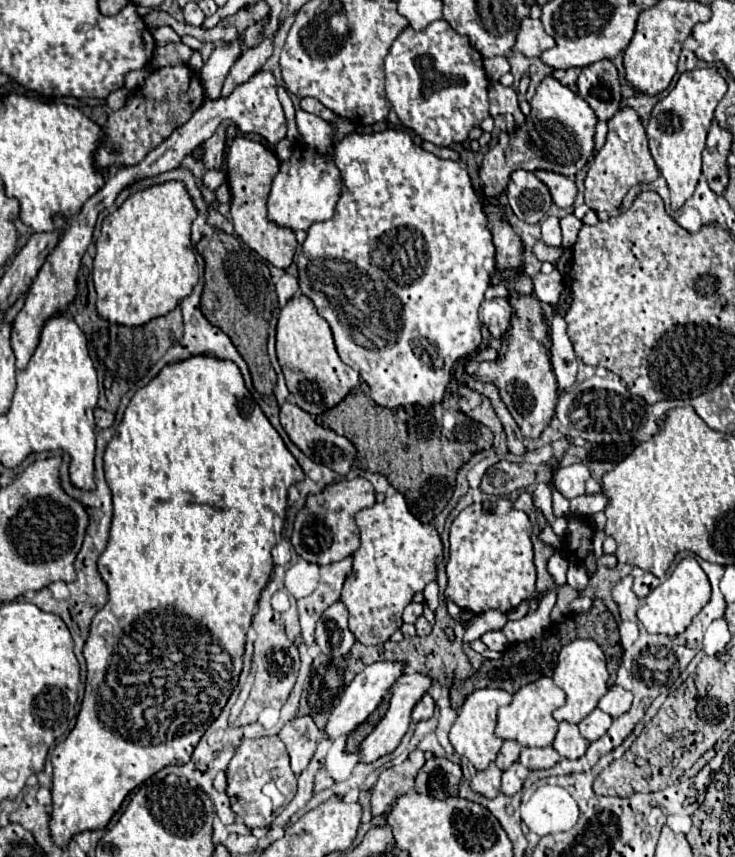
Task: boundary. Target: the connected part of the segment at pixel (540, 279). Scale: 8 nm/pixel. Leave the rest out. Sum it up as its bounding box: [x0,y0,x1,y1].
[533,270,562,308]

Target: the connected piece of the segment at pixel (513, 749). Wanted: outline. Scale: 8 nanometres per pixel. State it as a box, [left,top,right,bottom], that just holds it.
[496,740,522,770]

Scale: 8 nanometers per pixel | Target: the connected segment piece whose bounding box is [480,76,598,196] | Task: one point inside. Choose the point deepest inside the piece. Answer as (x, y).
(558, 135)

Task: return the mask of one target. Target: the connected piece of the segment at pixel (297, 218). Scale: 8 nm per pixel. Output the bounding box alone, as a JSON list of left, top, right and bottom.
[268,140,342,230]

